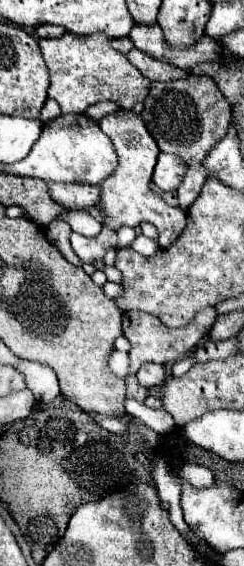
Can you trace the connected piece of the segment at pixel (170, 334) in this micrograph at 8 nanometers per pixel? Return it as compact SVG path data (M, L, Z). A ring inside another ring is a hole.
M205 308L187 326L183 326L183 328L167 328L153 314L141 314L141 312L139 314L123 314L123 336L131 342L131 350L129 350L129 358L131 358L129 372L131 372L131 376L135 376L139 366L145 364L145 362L167 364L171 360L177 362L177 360L185 358L199 344L199 340L203 336L207 336L207 332L211 330L215 318L217 318L215 310L213 308Z

